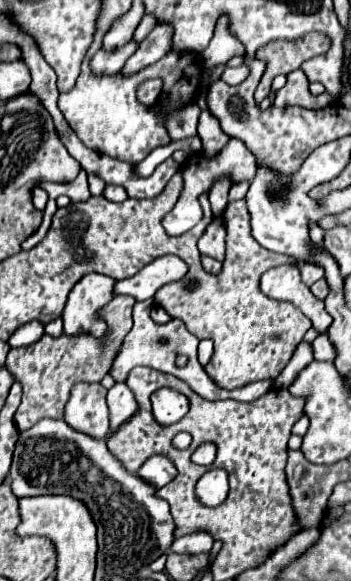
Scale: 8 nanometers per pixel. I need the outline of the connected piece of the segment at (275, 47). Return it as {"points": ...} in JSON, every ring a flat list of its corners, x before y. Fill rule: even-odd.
{"points":[[309,32,297,40,273,40,261,46,256,51,256,58,267,62,267,70,255,90,255,102,261,104,263,98,269,96,271,80,277,74,289,74,291,70,297,70,301,62,325,54,329,48,331,40,323,32]]}

